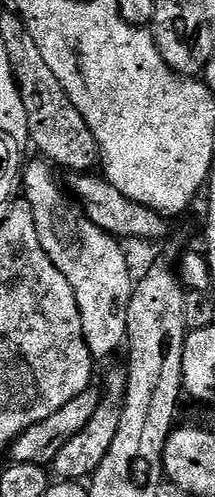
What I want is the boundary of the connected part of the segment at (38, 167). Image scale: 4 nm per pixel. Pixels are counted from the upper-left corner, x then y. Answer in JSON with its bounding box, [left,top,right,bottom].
[22,157,134,361]

